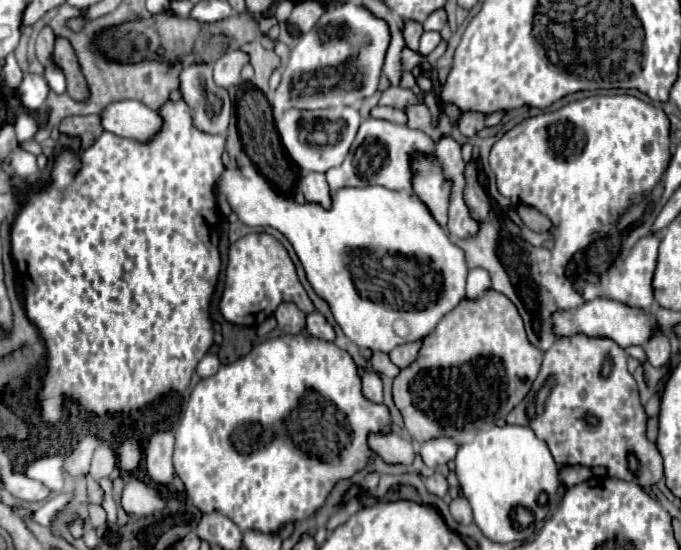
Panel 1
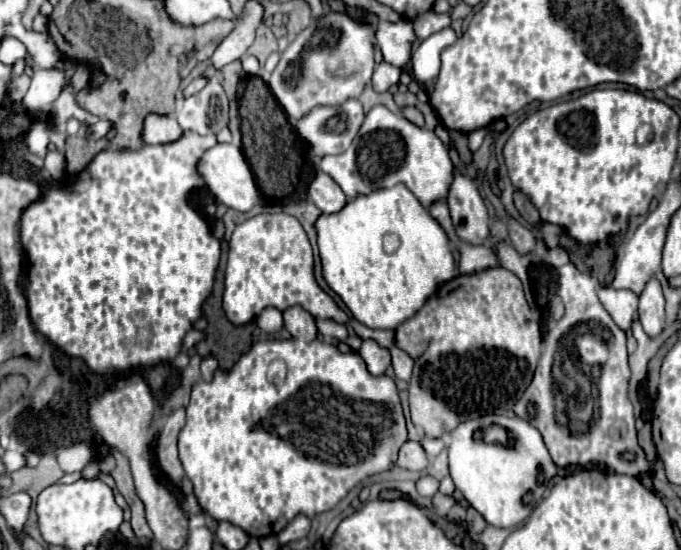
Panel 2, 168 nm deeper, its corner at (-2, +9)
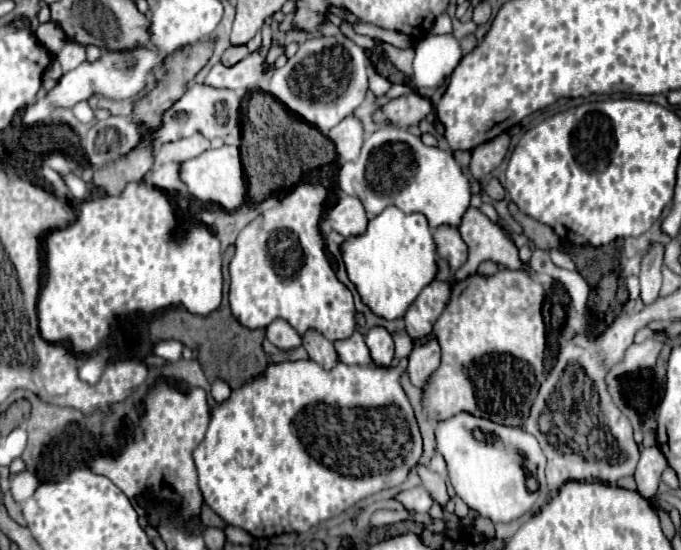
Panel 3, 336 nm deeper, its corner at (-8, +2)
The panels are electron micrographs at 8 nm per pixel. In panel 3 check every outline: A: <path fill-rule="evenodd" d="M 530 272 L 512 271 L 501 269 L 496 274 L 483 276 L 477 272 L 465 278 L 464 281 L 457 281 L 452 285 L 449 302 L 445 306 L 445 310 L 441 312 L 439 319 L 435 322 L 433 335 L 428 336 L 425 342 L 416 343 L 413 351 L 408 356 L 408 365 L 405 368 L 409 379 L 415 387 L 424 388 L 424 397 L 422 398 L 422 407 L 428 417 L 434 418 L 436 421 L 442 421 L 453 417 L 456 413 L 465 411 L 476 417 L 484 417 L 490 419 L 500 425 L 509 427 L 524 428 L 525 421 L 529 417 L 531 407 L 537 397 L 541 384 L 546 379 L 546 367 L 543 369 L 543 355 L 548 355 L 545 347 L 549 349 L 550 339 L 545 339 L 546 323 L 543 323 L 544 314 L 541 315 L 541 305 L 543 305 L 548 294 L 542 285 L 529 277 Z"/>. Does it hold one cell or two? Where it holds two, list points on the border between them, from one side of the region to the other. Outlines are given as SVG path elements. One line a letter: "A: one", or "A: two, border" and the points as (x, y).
A: two, border (433, 334), (440, 348), (440, 362), (438, 367), (428, 377), (424, 388)

